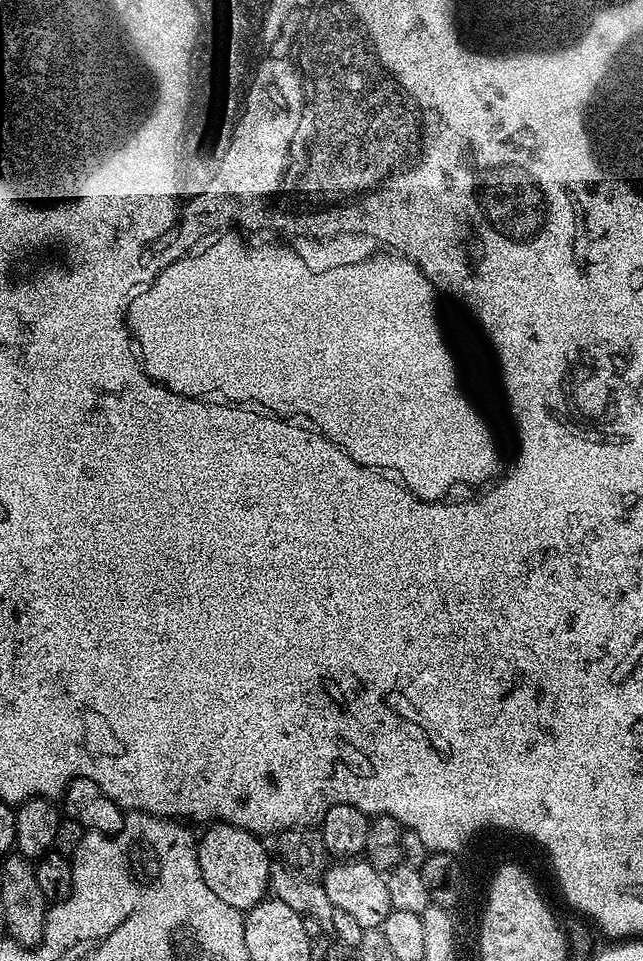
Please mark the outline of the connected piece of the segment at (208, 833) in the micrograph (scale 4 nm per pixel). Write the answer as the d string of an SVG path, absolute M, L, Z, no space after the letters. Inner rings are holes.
M212 822L207 825L204 833L199 833L196 853L198 854L198 870L202 870L202 878L222 902L234 906L239 912L247 913L255 904L261 904L269 895L268 883L274 867L274 861L268 857L268 848L263 839L254 832L247 832L233 824Z

